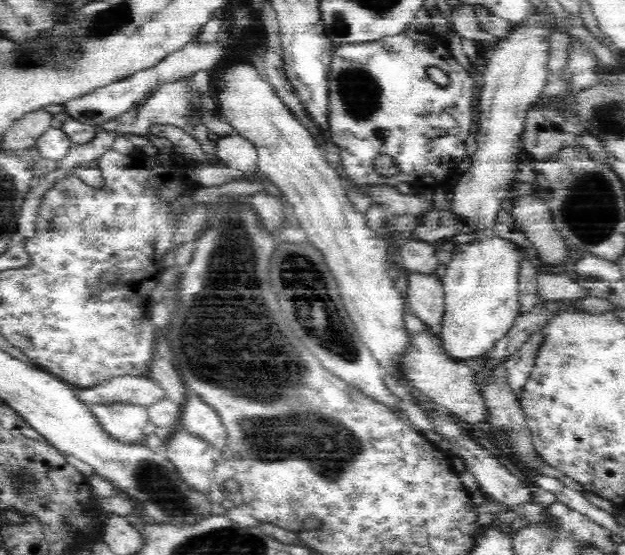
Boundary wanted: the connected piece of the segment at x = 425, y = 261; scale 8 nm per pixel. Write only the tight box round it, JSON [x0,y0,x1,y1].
[400,241,440,275]

